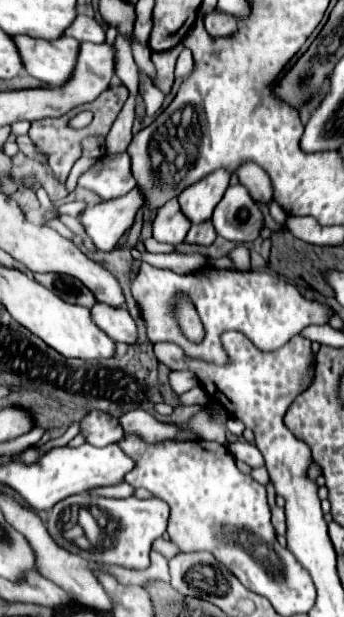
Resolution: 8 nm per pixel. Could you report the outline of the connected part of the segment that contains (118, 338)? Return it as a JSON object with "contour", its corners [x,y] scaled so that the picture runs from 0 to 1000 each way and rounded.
{"contour":[[[276,489],[265,499],[265,519],[288,532],[299,532],[299,538],[334,554],[392,558],[398,528],[392,528],[392,519],[375,512],[369,499],[328,499],[317,493]]]}

